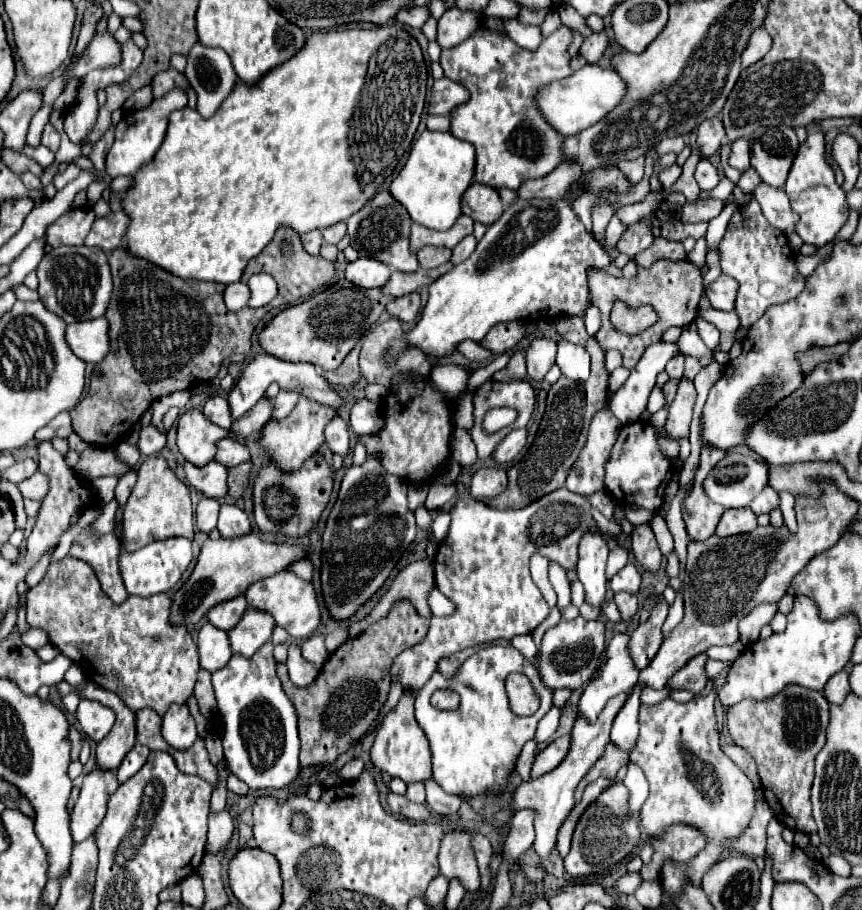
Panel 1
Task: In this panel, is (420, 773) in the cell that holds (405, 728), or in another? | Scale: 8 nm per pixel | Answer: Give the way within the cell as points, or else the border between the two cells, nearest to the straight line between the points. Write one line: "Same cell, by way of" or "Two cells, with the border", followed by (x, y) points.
Same cell, by way of (404, 756)

